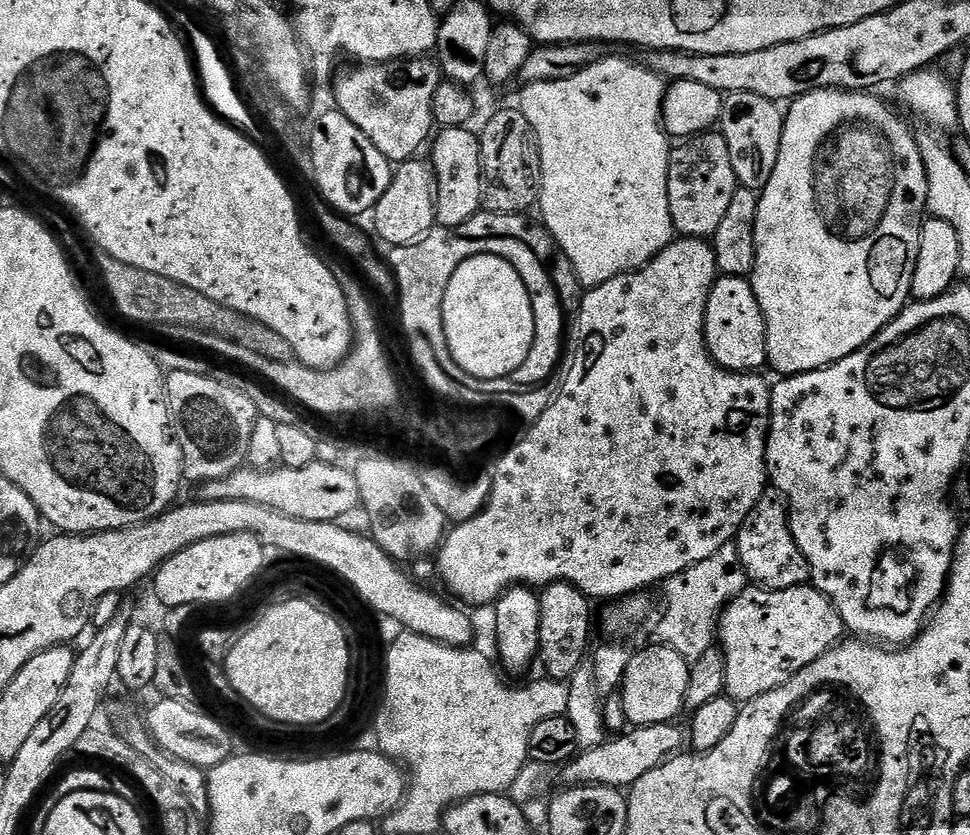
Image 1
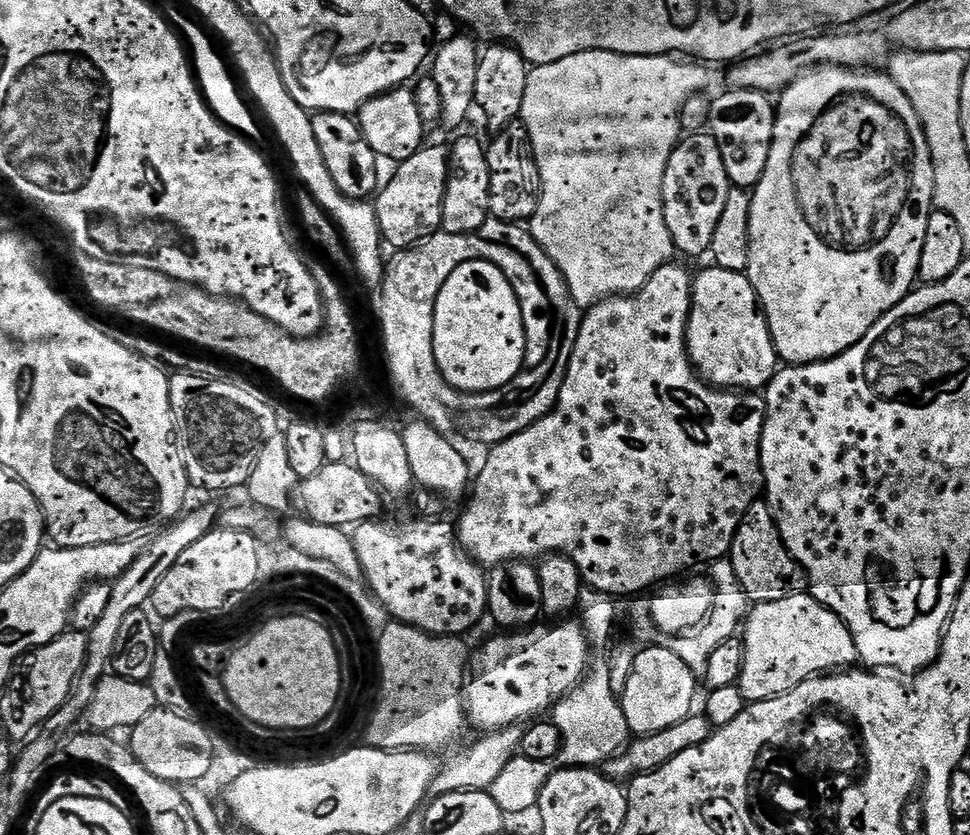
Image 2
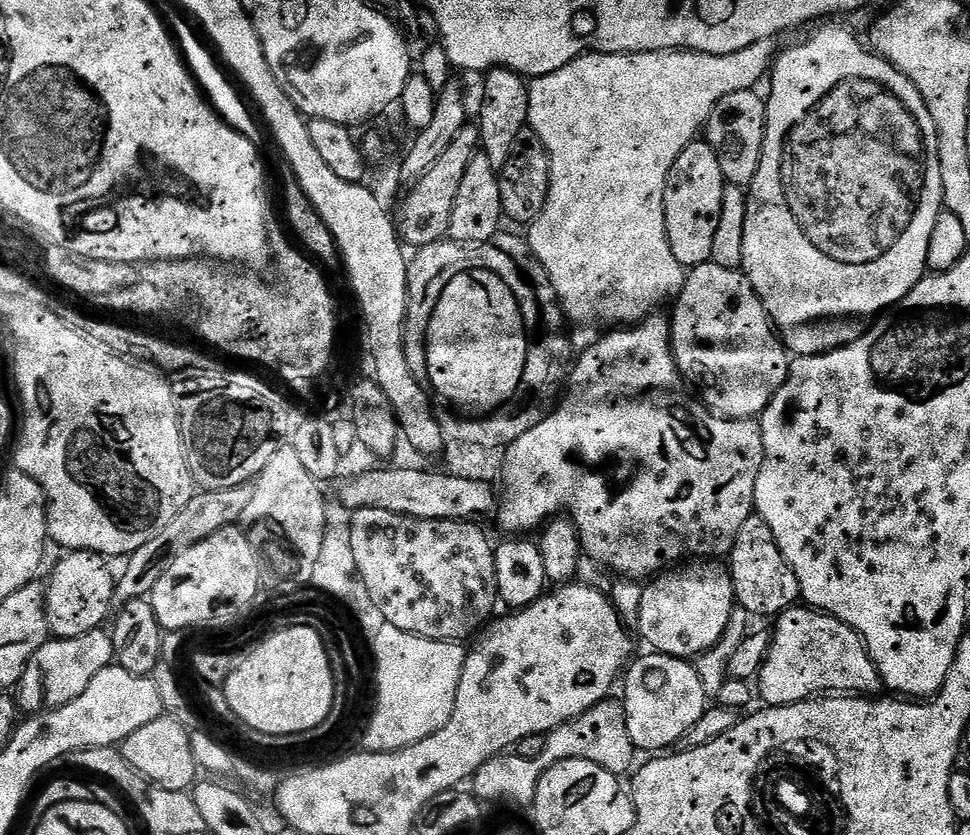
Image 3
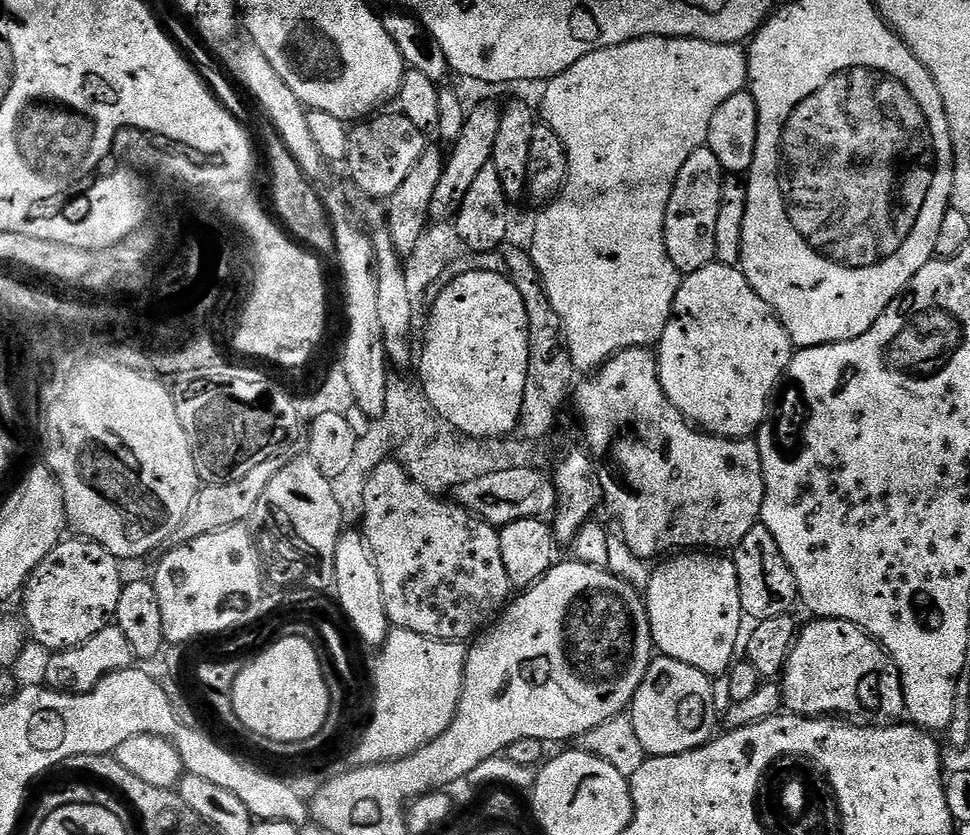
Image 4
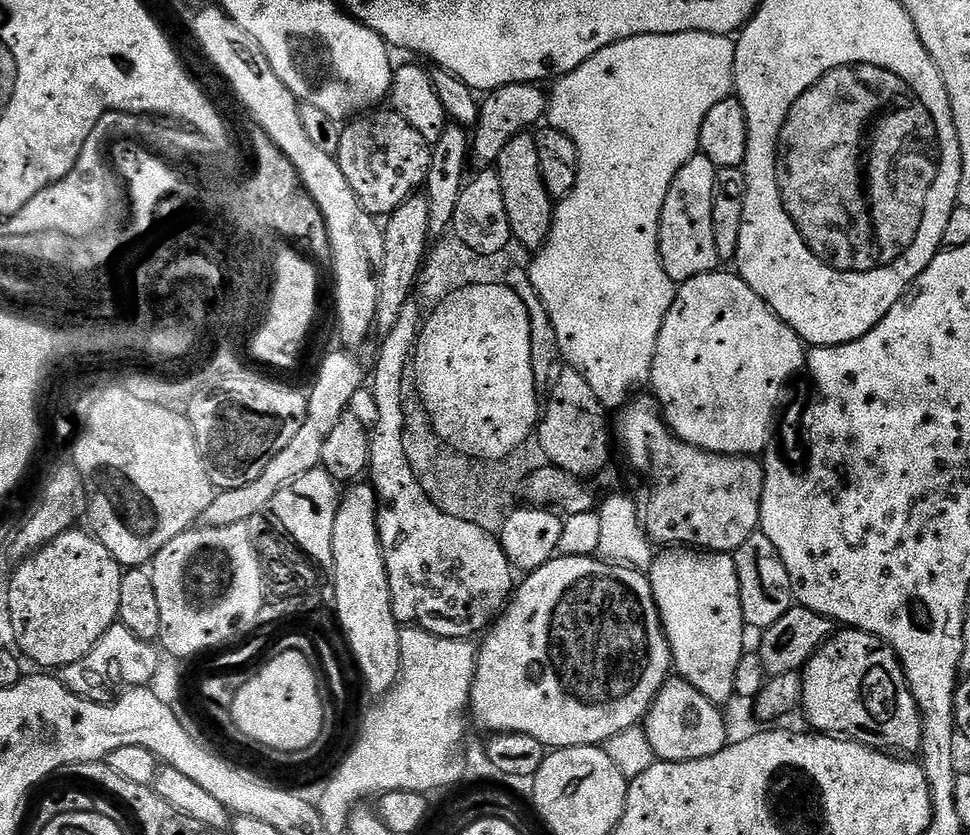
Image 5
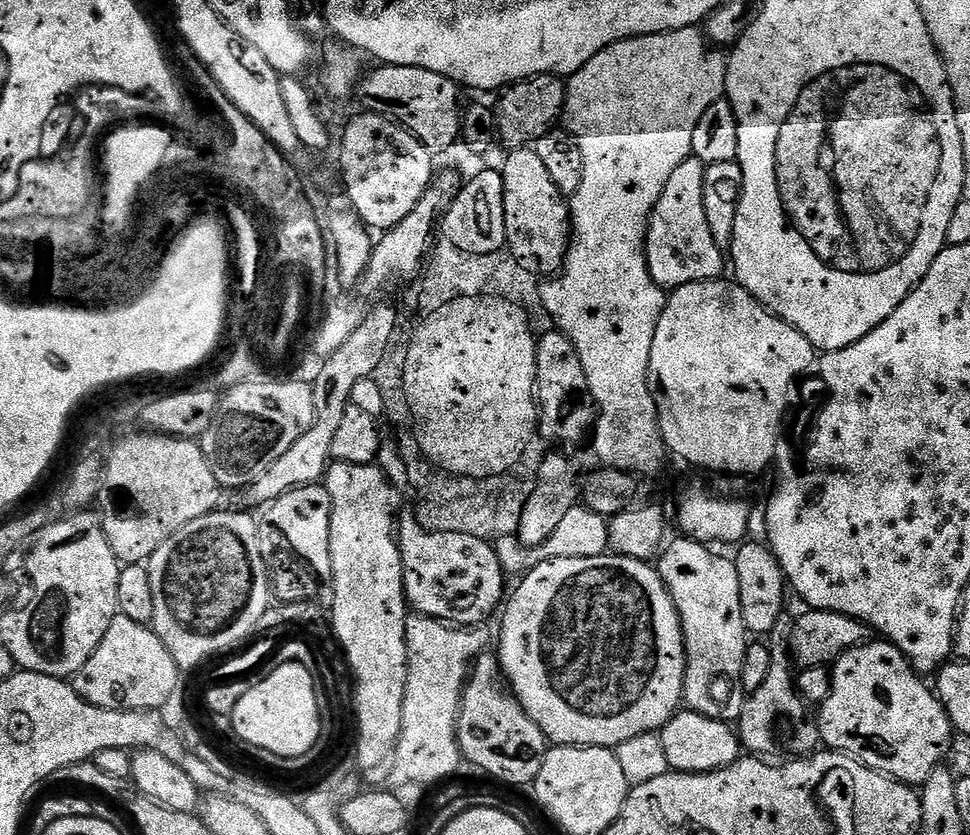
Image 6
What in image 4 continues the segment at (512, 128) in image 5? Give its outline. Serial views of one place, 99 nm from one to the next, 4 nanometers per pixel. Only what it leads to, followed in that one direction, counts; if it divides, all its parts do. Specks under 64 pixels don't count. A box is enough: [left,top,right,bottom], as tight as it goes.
[431,104,502,221]

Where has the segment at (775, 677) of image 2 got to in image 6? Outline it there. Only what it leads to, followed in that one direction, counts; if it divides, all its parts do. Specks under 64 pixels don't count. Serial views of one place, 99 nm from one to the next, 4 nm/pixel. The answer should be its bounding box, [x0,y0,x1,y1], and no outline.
[818,642,954,786]

